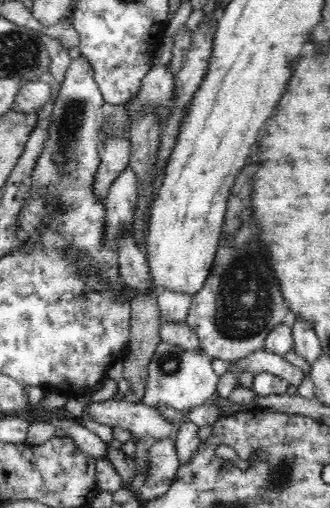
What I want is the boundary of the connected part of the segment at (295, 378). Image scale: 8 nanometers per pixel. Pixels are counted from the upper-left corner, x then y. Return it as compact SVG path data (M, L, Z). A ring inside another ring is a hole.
M259 349L257 353L251 353L249 357L235 361L235 365L239 367L239 375L245 367L251 367L251 371L257 375L259 371L265 371L267 375L275 375L279 379L283 379L285 383L289 383L291 387L297 387L305 381L307 373L295 365L291 365L283 355L277 353L269 353L265 349Z

